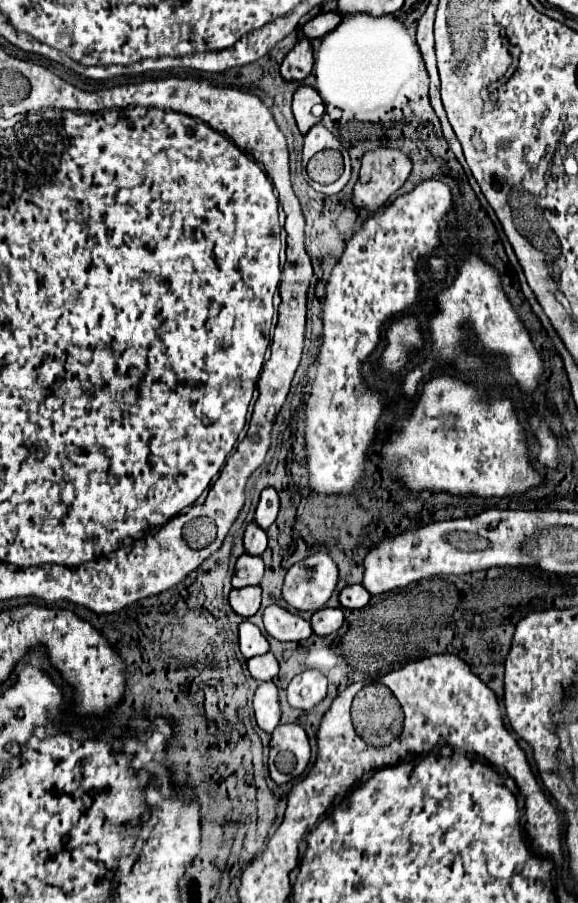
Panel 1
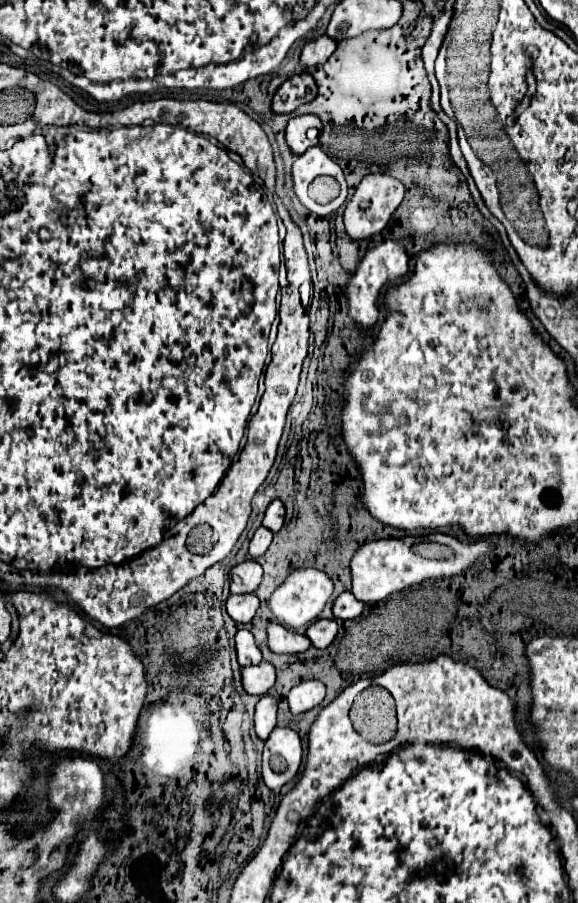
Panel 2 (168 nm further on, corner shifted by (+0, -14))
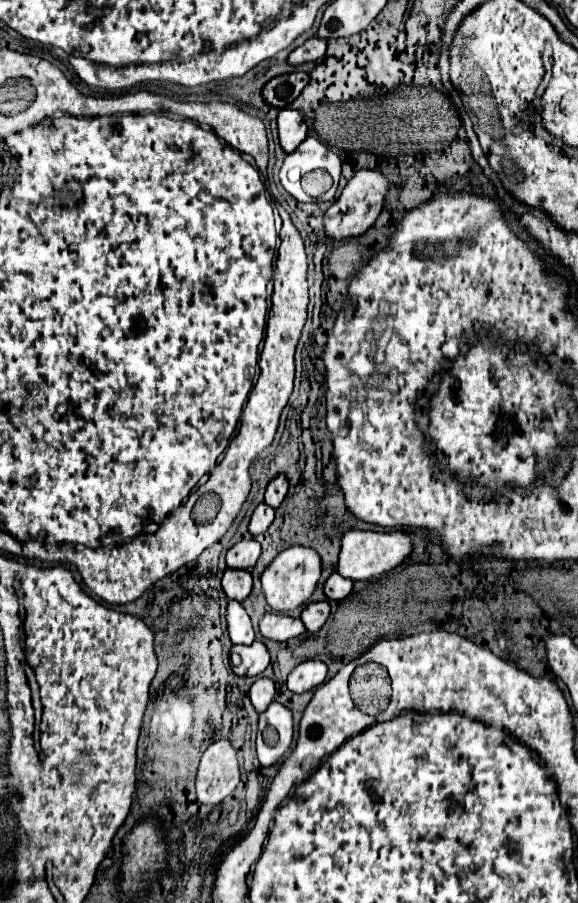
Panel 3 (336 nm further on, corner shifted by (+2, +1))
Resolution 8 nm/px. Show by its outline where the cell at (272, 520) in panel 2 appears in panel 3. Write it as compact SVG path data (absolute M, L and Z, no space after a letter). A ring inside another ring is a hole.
M277 474L269 484L267 484L267 490L265 490L265 504L269 504L271 508L279 508L279 504L283 502L285 494L287 494L287 476L285 474Z

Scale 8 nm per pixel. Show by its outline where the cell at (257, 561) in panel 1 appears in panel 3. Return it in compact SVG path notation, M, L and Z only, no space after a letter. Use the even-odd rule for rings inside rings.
M241 540L227 552L227 566L229 568L251 568L261 554L261 546L257 540Z

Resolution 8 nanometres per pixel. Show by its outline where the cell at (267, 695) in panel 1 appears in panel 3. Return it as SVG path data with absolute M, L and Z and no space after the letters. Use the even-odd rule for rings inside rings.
M257 678L249 690L251 704L255 706L257 712L263 712L273 700L273 696L275 696L275 684L269 678Z

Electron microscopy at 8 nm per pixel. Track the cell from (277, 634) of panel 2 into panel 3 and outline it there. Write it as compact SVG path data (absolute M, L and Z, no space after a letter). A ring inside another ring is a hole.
M267 612L261 618L259 628L265 638L279 640L279 642L295 638L305 632L305 626L299 618L291 618L291 616L283 616L283 614L275 614L275 612Z

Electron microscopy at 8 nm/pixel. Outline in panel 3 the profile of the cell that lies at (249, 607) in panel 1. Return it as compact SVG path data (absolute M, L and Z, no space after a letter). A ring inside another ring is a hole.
M227 568L223 574L223 590L229 600L243 602L251 592L251 574L239 568Z

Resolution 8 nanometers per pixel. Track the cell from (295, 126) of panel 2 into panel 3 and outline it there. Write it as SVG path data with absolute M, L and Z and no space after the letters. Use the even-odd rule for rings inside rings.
M283 108L279 112L279 140L281 146L287 154L291 154L305 138L307 138L307 126L303 122L301 112L291 110L291 108Z

